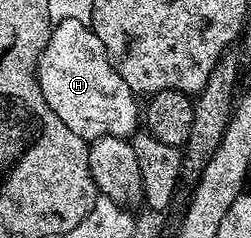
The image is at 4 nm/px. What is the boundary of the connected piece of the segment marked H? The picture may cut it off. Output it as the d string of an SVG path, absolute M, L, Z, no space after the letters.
M64 20L51 29L48 44L38 58L38 87L51 112L60 116L60 120L64 120L64 124L68 124L68 128L72 128L76 136L87 140L104 136L129 139L139 129L140 106L134 103L134 91L128 88L128 84L124 84L116 68L112 68L104 52L104 44L100 44L94 31L89 25L77 20Z

